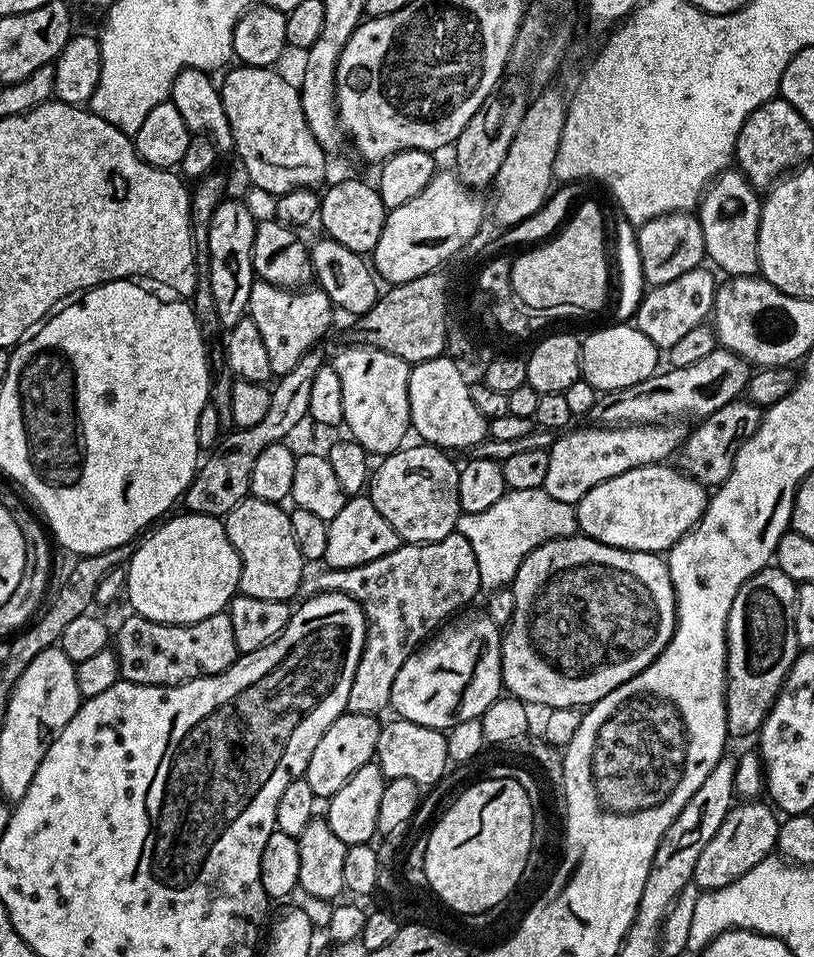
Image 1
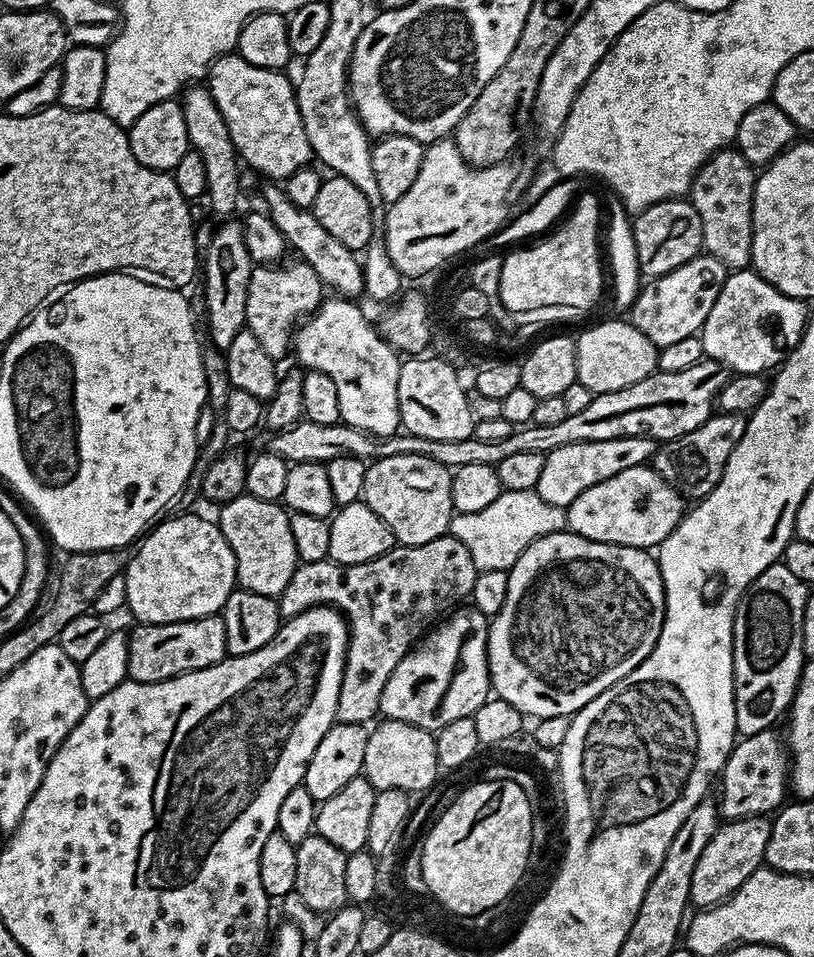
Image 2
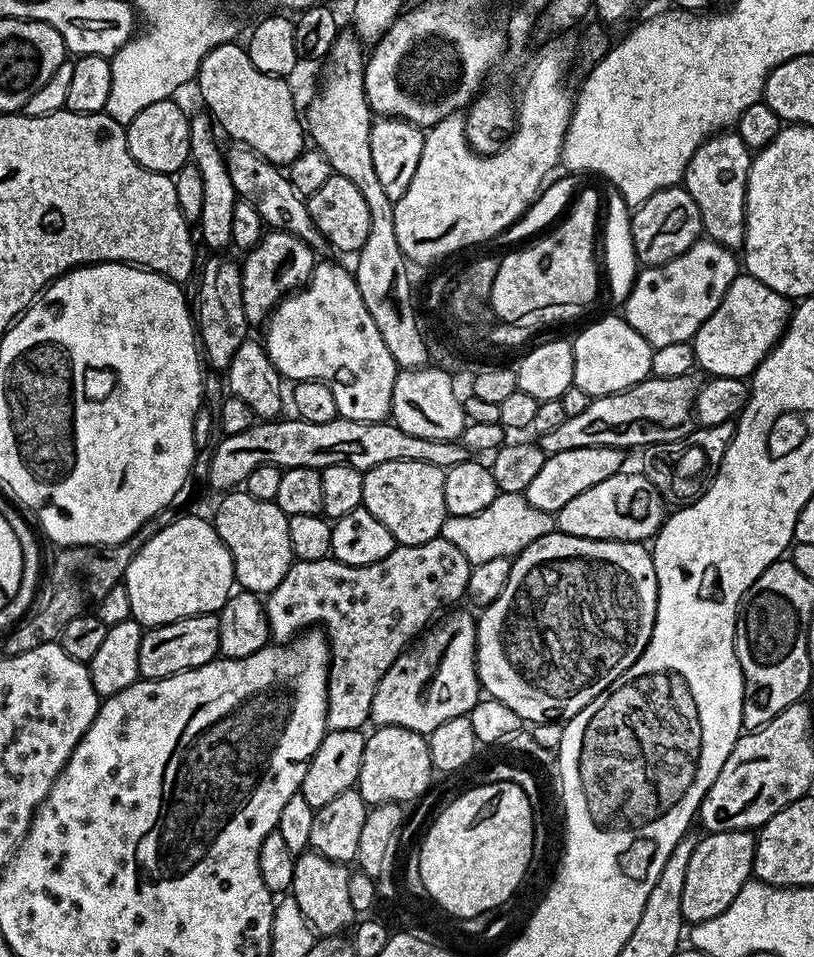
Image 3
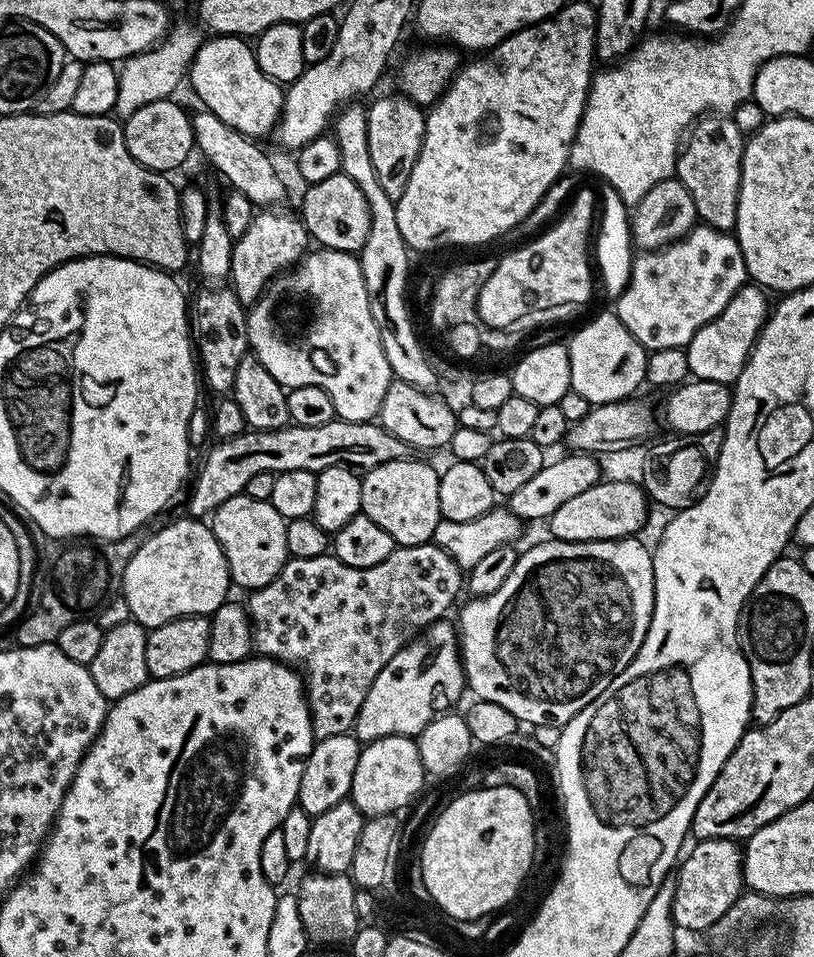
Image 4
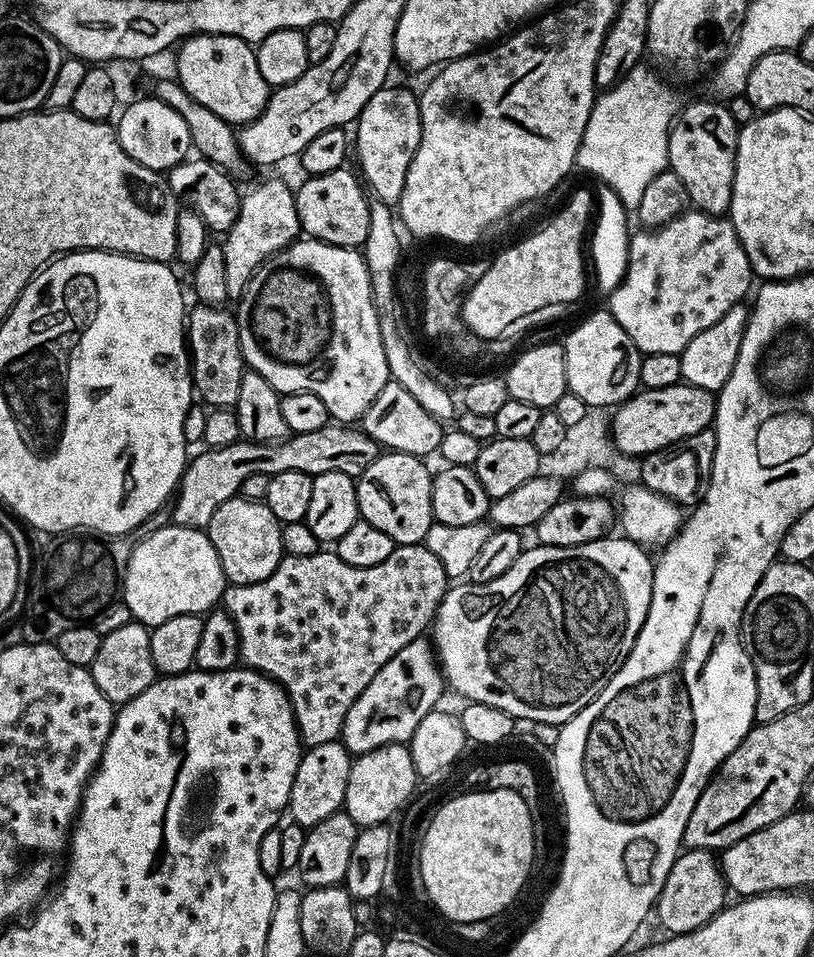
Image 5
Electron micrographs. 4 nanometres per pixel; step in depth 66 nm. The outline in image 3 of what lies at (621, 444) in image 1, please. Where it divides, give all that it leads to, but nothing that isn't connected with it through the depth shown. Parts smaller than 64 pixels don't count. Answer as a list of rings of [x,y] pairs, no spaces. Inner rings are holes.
[[[606,446],[553,452],[545,459],[542,470],[538,470],[537,476],[532,479],[523,495],[530,506],[534,506],[534,510],[555,514],[562,510],[562,506],[566,506],[566,502],[570,502],[570,498],[578,498],[582,490],[590,490],[590,486],[598,486],[598,482],[606,482],[606,478],[621,472],[625,467],[624,456],[621,449]]]

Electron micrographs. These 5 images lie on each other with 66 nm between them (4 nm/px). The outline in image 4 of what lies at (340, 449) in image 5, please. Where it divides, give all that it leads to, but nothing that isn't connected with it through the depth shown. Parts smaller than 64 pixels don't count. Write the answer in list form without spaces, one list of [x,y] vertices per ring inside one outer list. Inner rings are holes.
[[[339,418],[326,422],[326,426],[298,426],[275,428],[269,432],[246,430],[240,436],[213,443],[207,449],[208,457],[196,476],[188,508],[193,517],[208,518],[222,502],[243,493],[246,482],[254,474],[310,470],[321,472],[330,466],[346,466],[353,470],[367,470],[386,462],[413,459],[414,449],[402,438],[390,434],[378,422],[350,422]]]

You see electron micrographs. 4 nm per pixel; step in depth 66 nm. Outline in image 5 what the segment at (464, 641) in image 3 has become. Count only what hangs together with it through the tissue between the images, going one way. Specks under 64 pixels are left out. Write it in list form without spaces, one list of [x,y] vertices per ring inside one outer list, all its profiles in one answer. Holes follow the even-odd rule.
[[[421,638],[402,646],[402,650],[398,650],[398,654],[394,654],[378,674],[374,674],[370,686],[358,694],[340,731],[340,740],[349,753],[359,754],[391,744],[407,744],[414,730],[418,730],[418,722],[422,722],[422,718],[439,705],[436,703],[446,692],[446,681],[437,653],[426,641]]]

